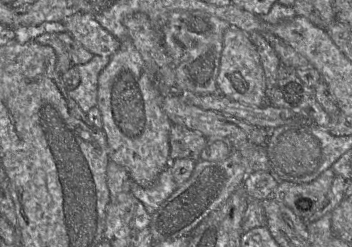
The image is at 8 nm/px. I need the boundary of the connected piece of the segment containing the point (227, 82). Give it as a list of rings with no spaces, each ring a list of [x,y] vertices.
[[[230,27],[223,35],[223,50],[217,76],[218,93],[225,97],[255,107],[266,104],[266,82],[259,53],[249,34]]]

